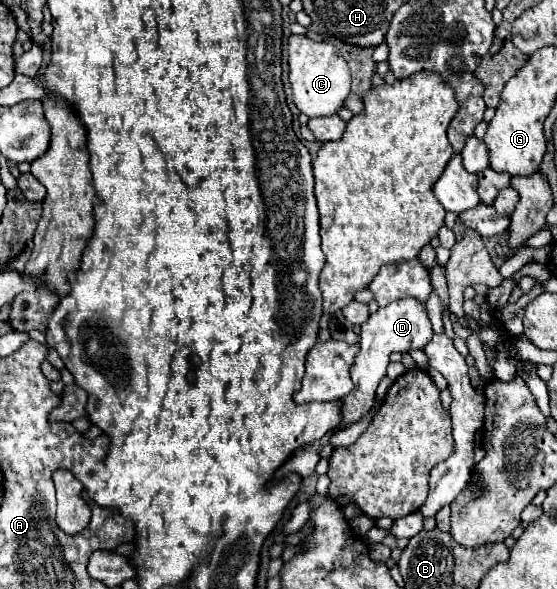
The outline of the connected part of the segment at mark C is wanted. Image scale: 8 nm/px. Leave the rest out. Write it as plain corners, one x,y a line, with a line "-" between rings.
306,35
288,37
288,63
290,63
290,83
296,107
308,117
328,117
336,115
346,97
350,95
350,69
340,51
328,41
312,41

